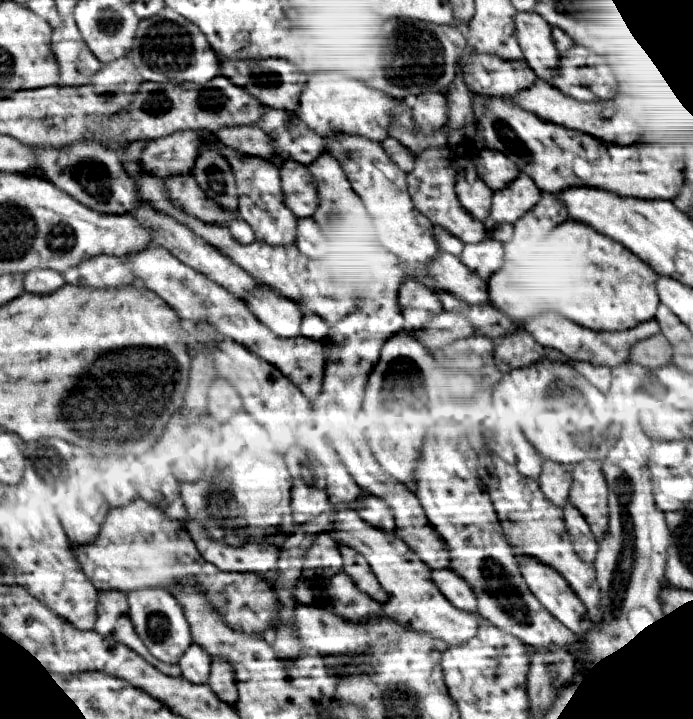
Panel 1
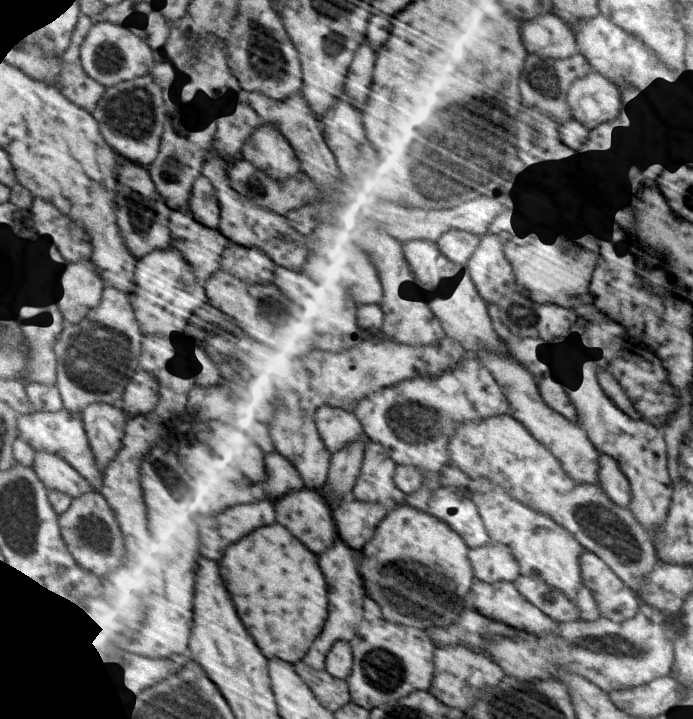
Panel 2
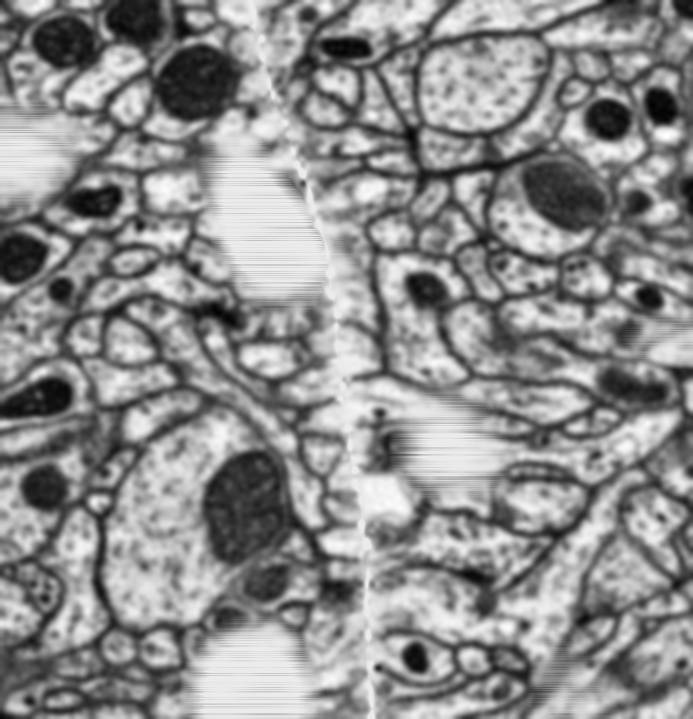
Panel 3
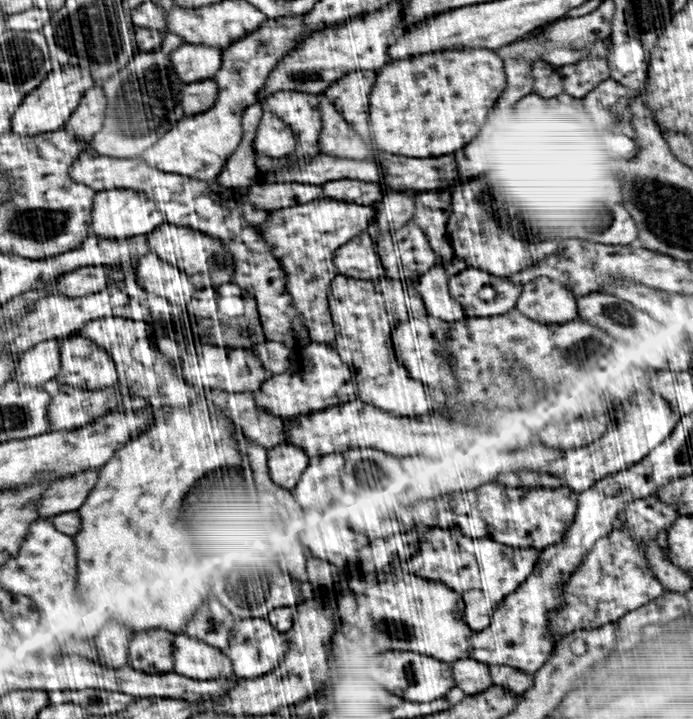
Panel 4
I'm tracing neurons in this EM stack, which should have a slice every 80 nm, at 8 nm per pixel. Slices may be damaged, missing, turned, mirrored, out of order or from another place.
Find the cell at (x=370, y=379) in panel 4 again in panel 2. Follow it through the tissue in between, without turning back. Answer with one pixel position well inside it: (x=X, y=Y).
(x=413, y=420)

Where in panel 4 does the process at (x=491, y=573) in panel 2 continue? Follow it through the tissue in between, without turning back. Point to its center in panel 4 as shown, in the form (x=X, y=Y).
(x=543, y=300)

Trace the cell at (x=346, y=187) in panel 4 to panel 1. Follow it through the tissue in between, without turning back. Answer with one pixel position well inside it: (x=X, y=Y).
(x=486, y=259)

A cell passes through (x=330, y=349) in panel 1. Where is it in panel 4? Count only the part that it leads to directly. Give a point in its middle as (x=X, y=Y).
(x=305, y=239)

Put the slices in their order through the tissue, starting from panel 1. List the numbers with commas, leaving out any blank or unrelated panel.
1, 2, 3, 4

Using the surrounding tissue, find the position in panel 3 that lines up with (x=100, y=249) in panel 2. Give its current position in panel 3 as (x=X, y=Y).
(x=113, y=147)

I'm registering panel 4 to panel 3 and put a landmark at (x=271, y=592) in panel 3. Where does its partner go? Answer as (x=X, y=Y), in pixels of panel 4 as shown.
(x=259, y=594)

